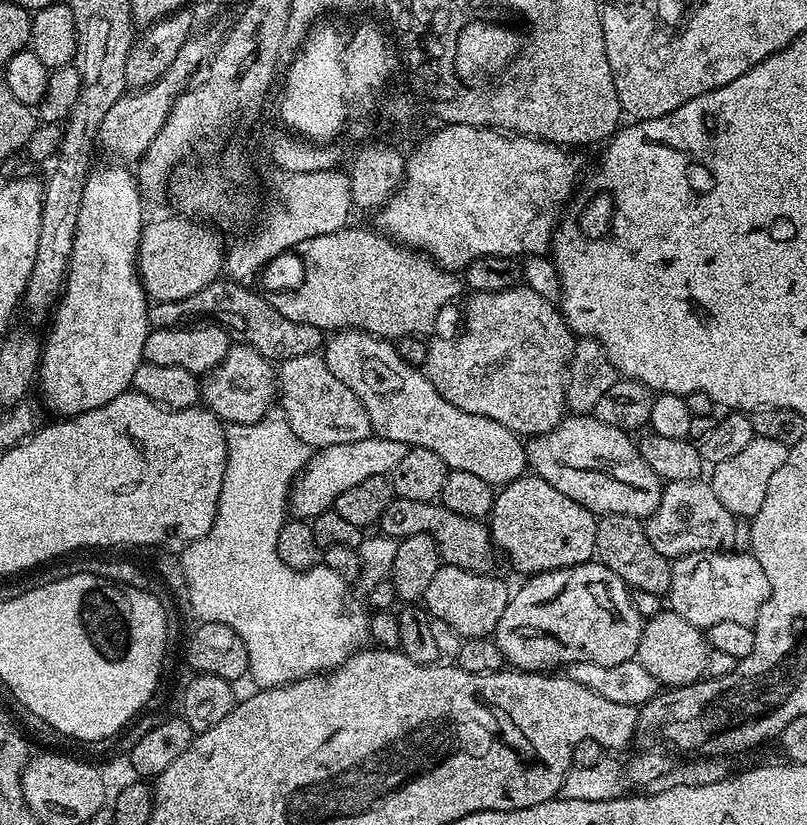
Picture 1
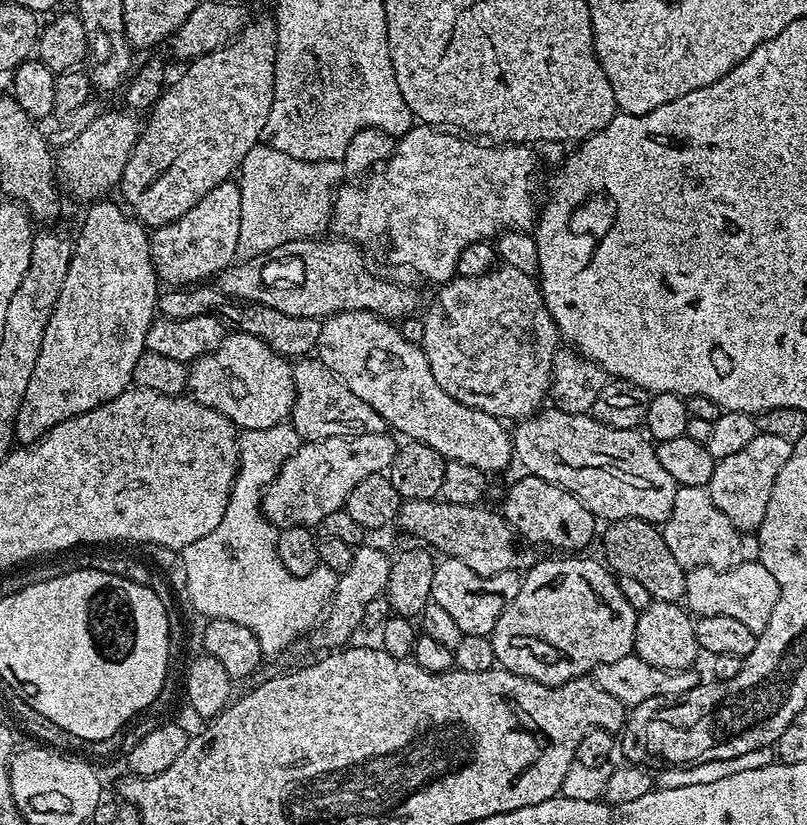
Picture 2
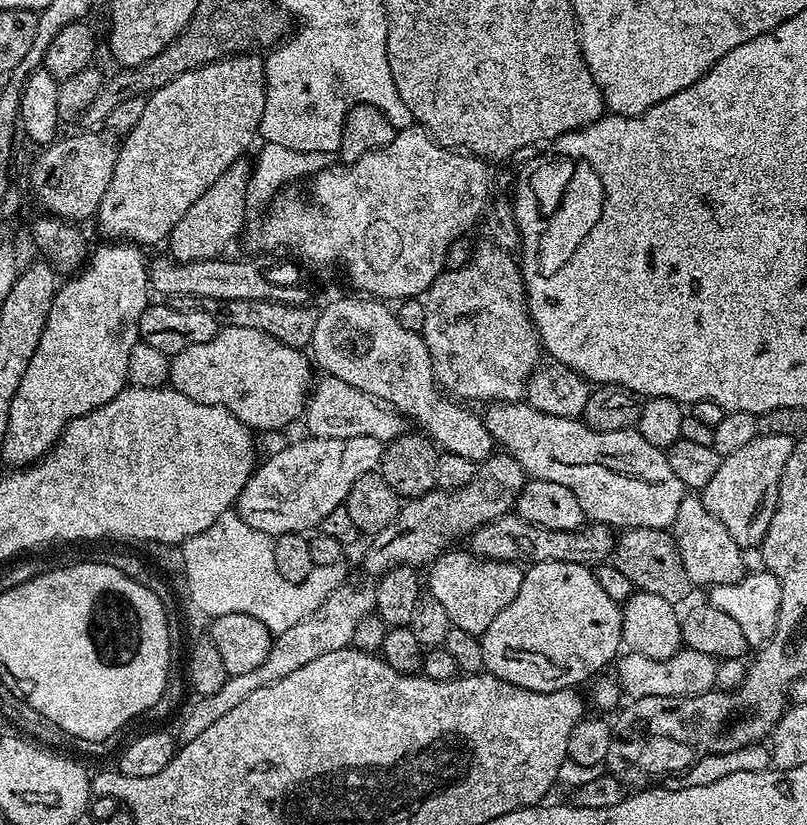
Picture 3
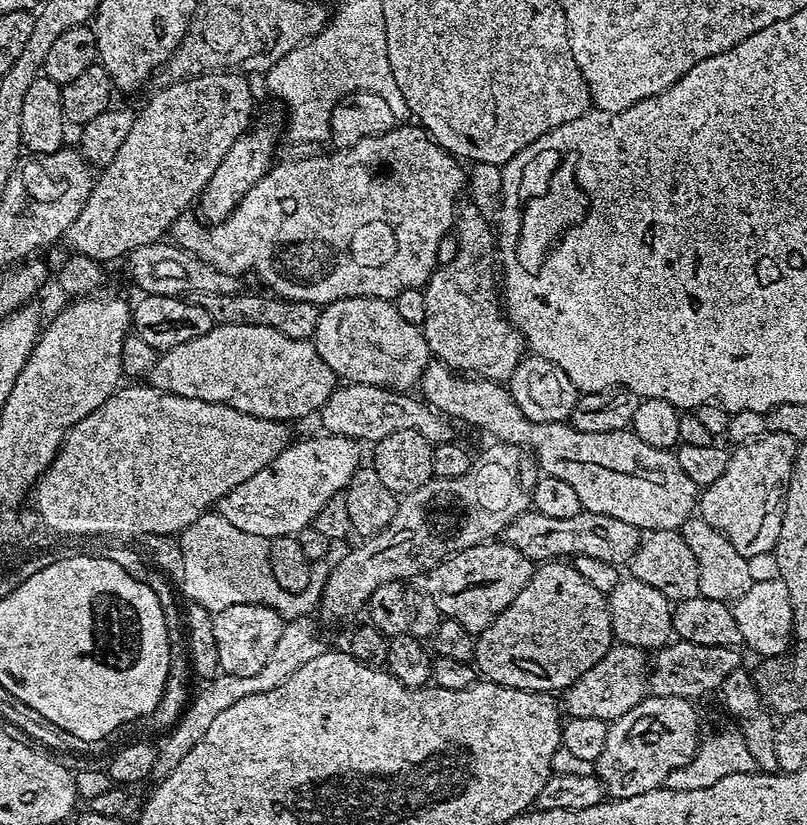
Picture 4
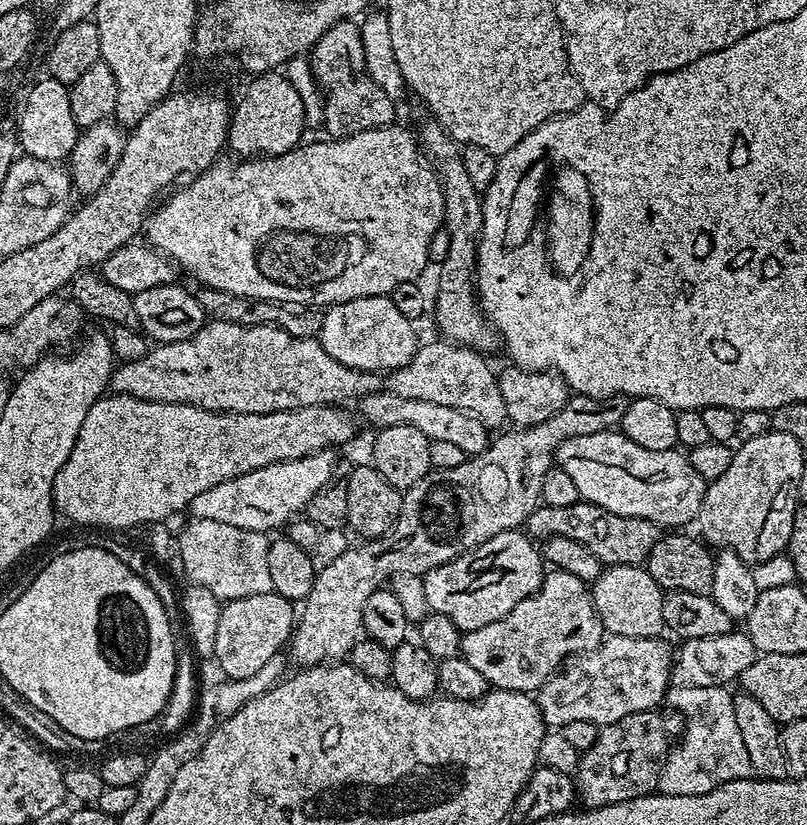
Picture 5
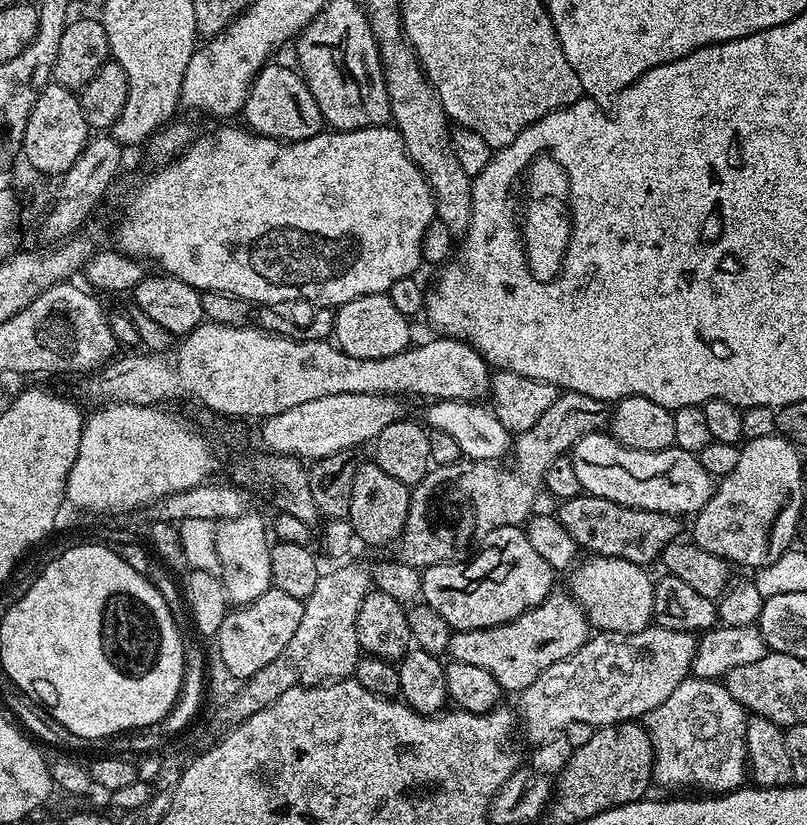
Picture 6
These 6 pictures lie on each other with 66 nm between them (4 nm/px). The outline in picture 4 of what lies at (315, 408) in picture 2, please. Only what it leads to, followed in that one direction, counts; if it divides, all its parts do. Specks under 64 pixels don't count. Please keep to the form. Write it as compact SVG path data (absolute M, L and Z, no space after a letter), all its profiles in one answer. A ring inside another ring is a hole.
M345 383L337 387L320 407L318 419L325 433L359 442L381 440L386 438L386 434L394 434L394 430L418 430L418 434L422 434L422 438L429 440L433 446L449 443L453 439L453 425L423 399L413 396L391 388Z

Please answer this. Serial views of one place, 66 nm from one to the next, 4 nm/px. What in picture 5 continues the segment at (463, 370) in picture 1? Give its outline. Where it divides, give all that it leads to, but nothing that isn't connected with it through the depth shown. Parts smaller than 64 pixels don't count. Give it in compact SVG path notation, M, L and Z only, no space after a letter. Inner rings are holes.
M427 122L418 128L420 151L428 166L436 172L440 179L444 195L443 227L450 234L450 250L446 250L446 258L439 265L440 285L436 288L436 324L440 327L439 335L443 339L460 344L463 348L485 350L498 337L485 315L480 310L480 301L474 283L476 274L476 244L480 241L482 230L482 210L484 202L481 189L470 182L466 174L466 166L461 145L457 144L444 128L435 122Z

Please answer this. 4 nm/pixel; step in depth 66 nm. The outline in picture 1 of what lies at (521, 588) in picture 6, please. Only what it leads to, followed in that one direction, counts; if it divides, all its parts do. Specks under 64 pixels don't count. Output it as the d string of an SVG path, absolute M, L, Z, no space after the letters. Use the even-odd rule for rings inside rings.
M444 564L430 578L430 586L426 586L422 604L435 619L446 622L462 638L491 637L498 626L498 618L502 618L502 610L506 610L510 588L507 588L496 574L467 572L453 564Z

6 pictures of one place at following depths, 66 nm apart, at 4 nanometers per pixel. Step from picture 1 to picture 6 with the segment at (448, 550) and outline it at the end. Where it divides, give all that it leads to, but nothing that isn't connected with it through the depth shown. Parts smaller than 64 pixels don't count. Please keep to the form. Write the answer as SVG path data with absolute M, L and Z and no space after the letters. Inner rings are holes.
M581 494L569 500L560 500L558 506L560 506L560 509L555 509L554 515L556 519L562 522L562 526L570 534L570 538L574 538L574 542L581 549L589 548L587 551L597 556L613 556L614 558L622 558L626 562L648 566L651 565L651 560L659 561L664 547L673 543L679 537L676 535L680 532L681 521L670 514L627 508L621 504L610 502L606 498L598 498L587 494Z

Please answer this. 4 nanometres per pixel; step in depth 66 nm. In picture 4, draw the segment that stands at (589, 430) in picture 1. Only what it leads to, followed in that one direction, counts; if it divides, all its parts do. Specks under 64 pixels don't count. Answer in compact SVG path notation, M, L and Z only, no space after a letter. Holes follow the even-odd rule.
M430 362L424 368L418 392L431 407L445 417L453 421L464 419L466 423L489 432L493 441L501 444L519 444L520 447L528 449L543 475L562 478L562 482L574 486L574 494L578 494L578 502L583 511L606 514L610 518L630 522L630 526L639 528L645 533L683 529L685 522L697 511L697 486L694 482L690 482L682 466L678 466L675 451L646 446L646 442L642 442L642 438L638 438L630 430L586 434L564 422L527 420L512 401L512 395L508 393L503 383L461 374L439 362Z

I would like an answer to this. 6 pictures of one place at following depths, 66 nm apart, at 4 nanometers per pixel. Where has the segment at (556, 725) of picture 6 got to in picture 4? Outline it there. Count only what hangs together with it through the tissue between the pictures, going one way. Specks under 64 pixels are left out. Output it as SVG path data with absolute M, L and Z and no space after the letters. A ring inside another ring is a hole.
M616 644L609 650L598 663L595 663L590 670L573 682L562 694L562 706L565 713L572 717L594 717L602 718L609 722L614 721L626 714L627 710L644 699L647 693L647 673L648 656L647 653L638 647L632 647L629 644Z

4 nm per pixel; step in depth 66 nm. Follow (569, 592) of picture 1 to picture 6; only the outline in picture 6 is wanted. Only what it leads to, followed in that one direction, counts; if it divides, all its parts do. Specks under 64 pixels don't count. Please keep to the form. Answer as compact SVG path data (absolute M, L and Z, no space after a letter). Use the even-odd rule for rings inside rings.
M553 590L542 603L508 624L453 631L446 652L452 660L466 662L466 666L490 670L505 693L520 694L548 667L578 651L589 637L588 615L580 609L580 603L567 591Z

